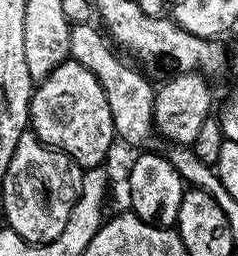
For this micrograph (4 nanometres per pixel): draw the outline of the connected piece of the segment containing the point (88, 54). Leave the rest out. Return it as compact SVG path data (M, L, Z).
M91 23L71 26L71 34L69 35L70 60L81 63L81 67L85 67L97 79L97 83L101 83L101 91L105 91L105 103L109 103L109 115L113 115L113 127L115 128L116 137L125 139L126 142L134 147L143 147L140 145L145 144L150 137L153 137L155 128L153 103L155 102L156 86L154 84L151 85L150 79L146 77L146 75L148 76L146 72L143 72L144 74L138 73L137 70L126 65L122 61L124 58L112 48L104 34L98 28L95 30L93 26L94 24Z

